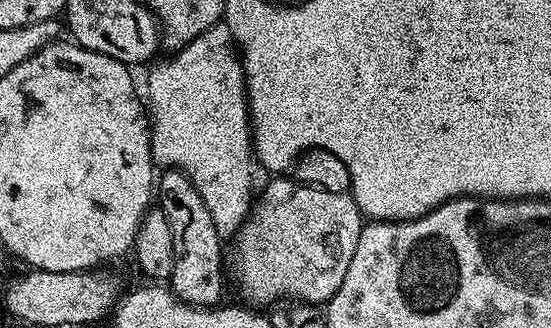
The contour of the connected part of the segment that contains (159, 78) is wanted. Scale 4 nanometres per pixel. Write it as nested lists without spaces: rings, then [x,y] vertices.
[[[222,20],[214,23],[210,28],[206,28],[206,32],[202,32],[202,36],[194,36],[194,40],[190,40],[190,44],[186,44],[182,47],[181,50],[175,51],[171,56],[172,58],[168,58],[165,62],[157,61],[152,71],[148,74],[148,98],[146,94],[146,102],[150,107],[150,129],[152,131],[152,161],[155,163],[157,167],[160,168],[171,168],[174,170],[181,170],[182,173],[185,174],[188,179],[194,184],[194,188],[198,188],[198,196],[202,196],[202,200],[206,200],[206,208],[210,208],[210,216],[214,216],[214,228],[218,228],[218,236],[222,240],[232,240],[235,239],[237,232],[240,230],[240,225],[244,221],[248,219],[248,215],[254,205],[254,189],[251,186],[250,182],[250,172],[252,165],[254,163],[254,151],[252,148],[252,131],[250,129],[250,119],[248,116],[248,95],[244,88],[244,65],[240,62],[240,55],[236,49],[236,41],[234,40],[234,36],[230,32],[230,28],[226,25]]]

